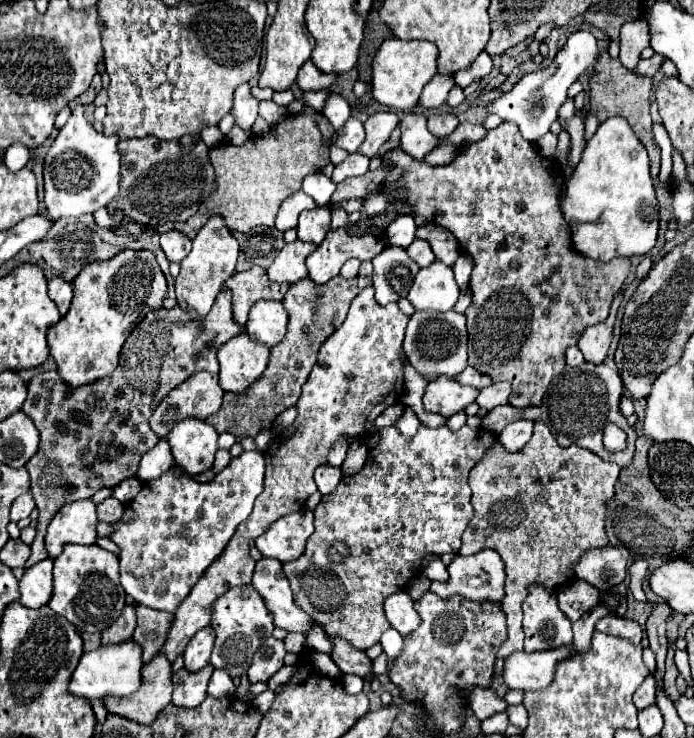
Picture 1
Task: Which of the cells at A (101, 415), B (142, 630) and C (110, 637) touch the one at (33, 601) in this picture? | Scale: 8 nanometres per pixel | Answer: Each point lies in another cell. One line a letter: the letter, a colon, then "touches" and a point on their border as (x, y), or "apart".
A: touches (36, 563)
B: apart
C: apart

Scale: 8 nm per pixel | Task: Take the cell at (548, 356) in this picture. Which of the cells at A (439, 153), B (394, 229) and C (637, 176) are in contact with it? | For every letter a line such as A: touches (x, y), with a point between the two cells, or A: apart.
A: touches (443, 165)
B: touches (409, 216)
C: touches (570, 234)

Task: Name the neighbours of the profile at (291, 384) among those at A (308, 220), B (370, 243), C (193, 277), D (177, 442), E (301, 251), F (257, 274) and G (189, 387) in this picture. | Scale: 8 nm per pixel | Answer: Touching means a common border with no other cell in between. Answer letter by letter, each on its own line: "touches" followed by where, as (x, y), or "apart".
A: apart
B: touches (321, 283)
C: apart
D: touches (213, 426)
E: touches (298, 280)
F: touches (286, 292)
G: touches (218, 408)

